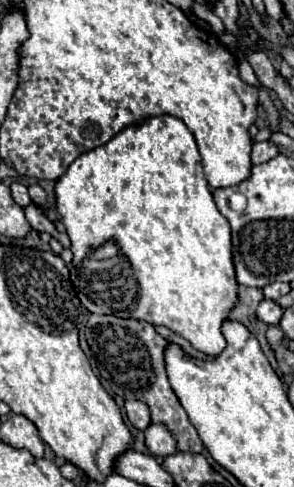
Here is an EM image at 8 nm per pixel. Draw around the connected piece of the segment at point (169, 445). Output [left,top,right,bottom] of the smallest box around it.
[144,423,178,457]

